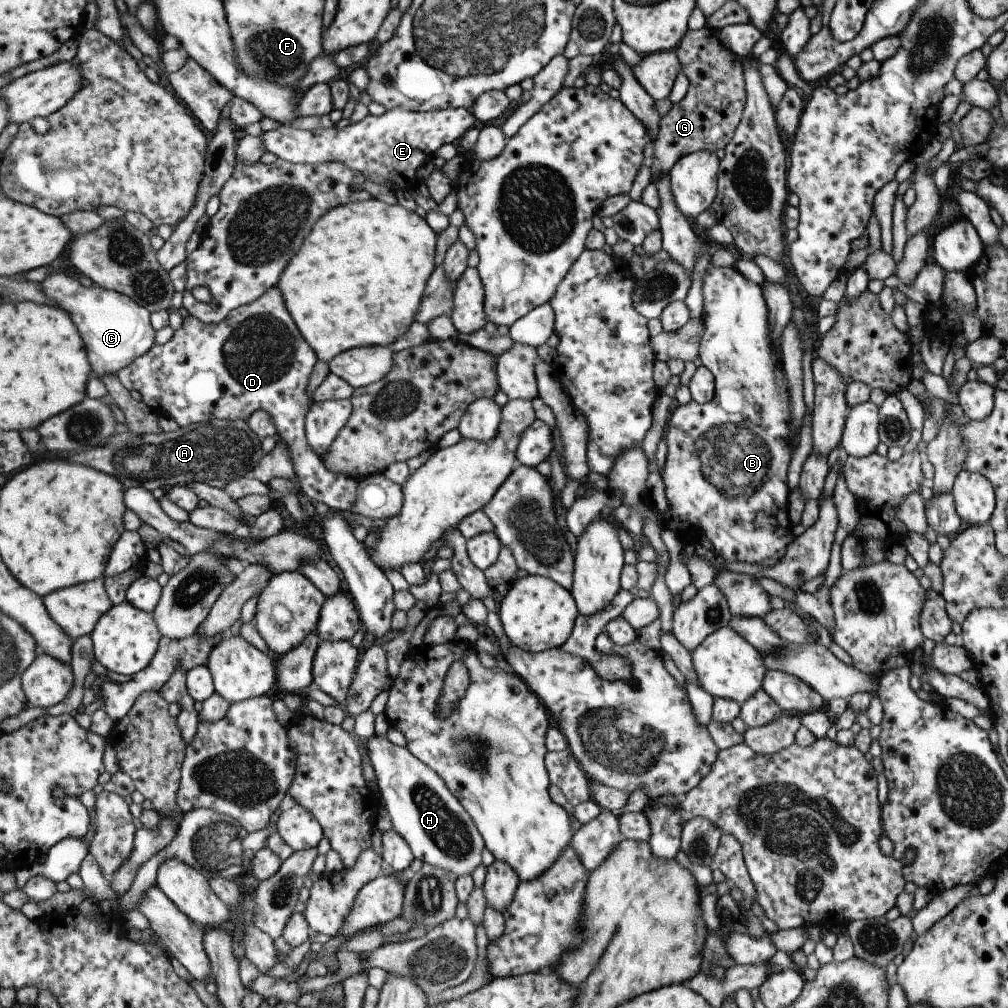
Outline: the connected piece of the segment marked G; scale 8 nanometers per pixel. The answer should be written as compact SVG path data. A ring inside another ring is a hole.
M708 26L687 30L673 52L680 72L687 78L688 88L685 97L659 120L653 156L648 161L651 182L661 173L668 173L671 166L687 154L703 150L715 153L728 146L746 102L741 58L721 45L717 31Z

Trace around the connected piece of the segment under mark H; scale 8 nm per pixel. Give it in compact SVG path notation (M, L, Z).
M374 735L367 742L378 787L377 797L383 800L392 830L405 840L412 856L421 863L454 873L456 877L471 874L481 863L484 845L471 818L449 793L441 778L407 747L399 748L391 744L385 735Z

